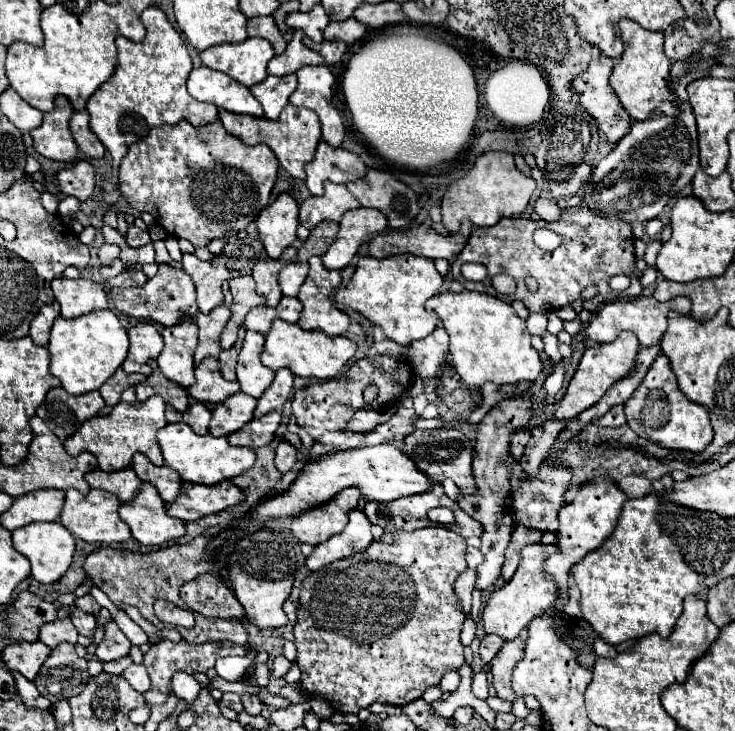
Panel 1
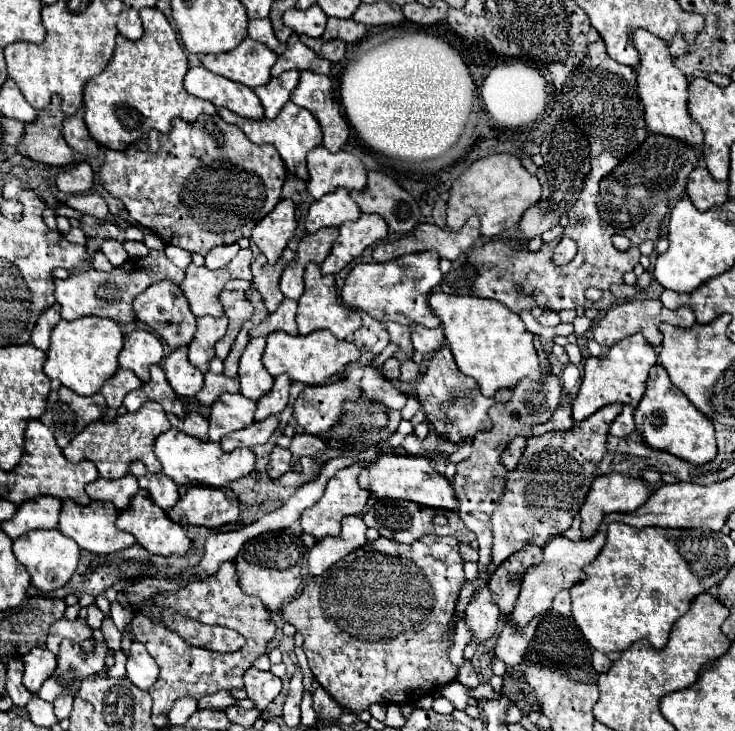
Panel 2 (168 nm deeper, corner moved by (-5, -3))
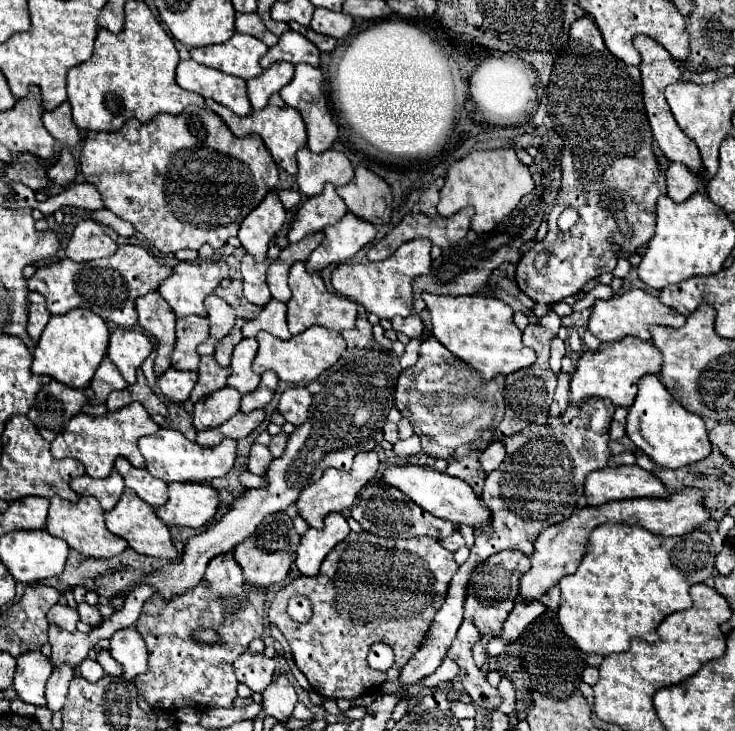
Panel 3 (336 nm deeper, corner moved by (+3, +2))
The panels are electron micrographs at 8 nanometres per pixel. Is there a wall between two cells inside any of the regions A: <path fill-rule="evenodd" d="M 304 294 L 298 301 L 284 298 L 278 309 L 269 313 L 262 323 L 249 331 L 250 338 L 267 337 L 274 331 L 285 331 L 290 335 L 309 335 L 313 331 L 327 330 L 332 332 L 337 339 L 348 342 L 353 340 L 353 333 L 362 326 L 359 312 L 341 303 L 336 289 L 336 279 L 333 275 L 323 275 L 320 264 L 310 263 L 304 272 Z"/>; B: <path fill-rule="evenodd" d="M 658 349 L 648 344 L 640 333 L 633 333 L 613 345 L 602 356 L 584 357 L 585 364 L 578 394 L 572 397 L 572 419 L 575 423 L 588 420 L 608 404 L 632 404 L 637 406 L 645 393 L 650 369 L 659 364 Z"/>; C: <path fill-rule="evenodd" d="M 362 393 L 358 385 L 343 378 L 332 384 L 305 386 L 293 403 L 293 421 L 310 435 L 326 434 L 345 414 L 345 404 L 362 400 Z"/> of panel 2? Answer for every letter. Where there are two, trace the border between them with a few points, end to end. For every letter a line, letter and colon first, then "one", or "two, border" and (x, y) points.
A: two, border (297, 301), (295, 320), (298, 333)
B: one
C: one

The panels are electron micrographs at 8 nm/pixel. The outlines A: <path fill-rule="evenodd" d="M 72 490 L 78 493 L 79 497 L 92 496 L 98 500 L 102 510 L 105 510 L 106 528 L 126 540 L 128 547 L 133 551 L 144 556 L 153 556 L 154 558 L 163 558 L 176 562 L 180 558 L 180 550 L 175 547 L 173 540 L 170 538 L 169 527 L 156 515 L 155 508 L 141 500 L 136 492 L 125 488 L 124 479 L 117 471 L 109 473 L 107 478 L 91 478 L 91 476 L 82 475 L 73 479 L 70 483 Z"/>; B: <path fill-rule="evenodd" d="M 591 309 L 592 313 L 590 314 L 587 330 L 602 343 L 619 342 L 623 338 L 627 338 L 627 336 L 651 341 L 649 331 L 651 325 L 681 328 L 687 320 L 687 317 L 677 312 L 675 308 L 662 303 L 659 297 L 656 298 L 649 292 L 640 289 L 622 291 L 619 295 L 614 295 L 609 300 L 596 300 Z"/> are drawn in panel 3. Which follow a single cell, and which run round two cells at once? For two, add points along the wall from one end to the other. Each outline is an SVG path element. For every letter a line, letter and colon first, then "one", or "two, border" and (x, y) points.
A: two, border (125, 488), (116, 503), (105, 511)
B: one

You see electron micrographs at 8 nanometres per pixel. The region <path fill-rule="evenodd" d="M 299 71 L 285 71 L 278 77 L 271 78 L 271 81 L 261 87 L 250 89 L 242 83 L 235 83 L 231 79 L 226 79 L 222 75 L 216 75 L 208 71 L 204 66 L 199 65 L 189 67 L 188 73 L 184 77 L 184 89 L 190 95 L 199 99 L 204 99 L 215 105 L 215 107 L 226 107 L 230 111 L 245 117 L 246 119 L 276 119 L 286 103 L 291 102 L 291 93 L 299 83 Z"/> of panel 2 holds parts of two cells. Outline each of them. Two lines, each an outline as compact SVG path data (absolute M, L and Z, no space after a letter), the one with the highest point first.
M202 65L189 67L183 84L190 95L209 101L217 108L226 107L246 119L265 118L263 106L253 89L213 74Z
M285 71L278 77L261 87L255 87L254 94L258 96L267 119L276 119L286 103L291 102L291 93L299 83L299 71Z

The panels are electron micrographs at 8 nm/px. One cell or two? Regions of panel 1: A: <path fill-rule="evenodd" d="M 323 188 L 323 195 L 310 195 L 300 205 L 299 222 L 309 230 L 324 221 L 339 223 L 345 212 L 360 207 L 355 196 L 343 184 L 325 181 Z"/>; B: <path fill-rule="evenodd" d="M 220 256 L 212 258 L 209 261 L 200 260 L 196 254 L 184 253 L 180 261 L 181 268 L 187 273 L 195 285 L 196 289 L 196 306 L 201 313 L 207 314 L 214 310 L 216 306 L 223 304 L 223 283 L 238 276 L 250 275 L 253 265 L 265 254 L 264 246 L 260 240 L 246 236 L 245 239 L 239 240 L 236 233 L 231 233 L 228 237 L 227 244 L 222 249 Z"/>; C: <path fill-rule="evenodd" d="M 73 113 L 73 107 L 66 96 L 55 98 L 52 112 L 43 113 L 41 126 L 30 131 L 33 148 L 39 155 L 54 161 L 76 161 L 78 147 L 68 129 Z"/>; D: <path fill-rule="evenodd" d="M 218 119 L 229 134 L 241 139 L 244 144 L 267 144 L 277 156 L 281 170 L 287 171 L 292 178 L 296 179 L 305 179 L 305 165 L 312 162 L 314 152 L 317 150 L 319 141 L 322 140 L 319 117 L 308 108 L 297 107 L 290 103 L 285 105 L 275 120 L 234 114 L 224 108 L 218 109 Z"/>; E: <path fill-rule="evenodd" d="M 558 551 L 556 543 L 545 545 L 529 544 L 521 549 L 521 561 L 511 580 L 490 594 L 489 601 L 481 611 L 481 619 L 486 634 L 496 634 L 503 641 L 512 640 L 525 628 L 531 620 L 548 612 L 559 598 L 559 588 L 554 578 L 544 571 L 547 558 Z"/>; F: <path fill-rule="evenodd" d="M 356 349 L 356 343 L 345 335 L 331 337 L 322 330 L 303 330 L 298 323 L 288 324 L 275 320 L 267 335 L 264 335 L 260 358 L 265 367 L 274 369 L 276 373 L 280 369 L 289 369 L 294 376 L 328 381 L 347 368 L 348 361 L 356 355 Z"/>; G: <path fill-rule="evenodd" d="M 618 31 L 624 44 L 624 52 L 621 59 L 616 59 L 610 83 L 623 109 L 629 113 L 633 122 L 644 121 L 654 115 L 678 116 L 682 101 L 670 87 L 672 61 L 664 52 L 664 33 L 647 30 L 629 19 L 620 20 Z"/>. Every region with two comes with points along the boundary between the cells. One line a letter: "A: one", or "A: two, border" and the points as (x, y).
A: one
B: one
C: one
D: one
E: one
F: one
G: one

